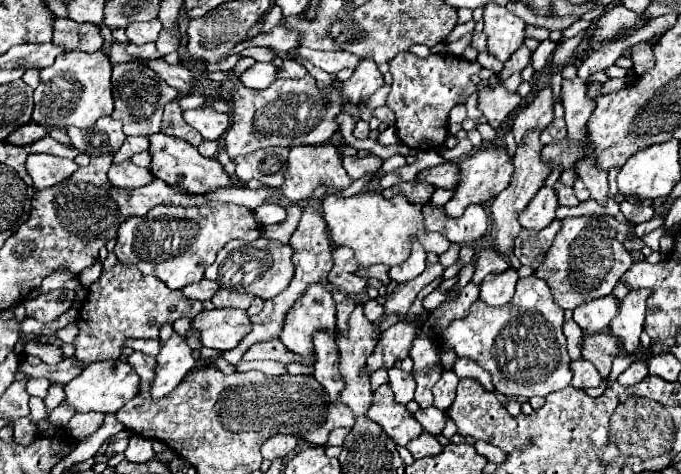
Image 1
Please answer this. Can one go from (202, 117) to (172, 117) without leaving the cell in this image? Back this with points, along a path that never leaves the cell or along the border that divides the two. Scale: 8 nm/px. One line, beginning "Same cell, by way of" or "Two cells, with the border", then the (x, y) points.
Two cells, with the border (184, 111), (183, 118), (185, 122), (195, 128), (196, 131), (199, 131), (204, 140)

